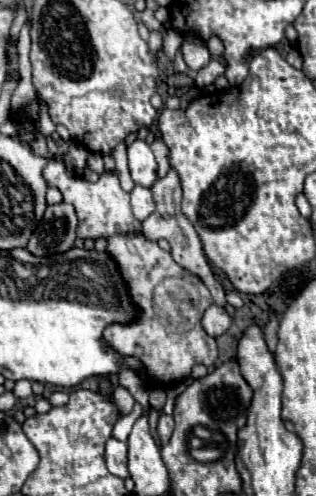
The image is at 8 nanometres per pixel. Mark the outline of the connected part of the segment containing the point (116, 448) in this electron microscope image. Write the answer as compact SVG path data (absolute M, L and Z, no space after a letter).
M110 437L106 441L106 453L104 453L104 459L106 459L106 467L112 475L120 477L120 479L126 479L128 477L128 467L126 467L126 461L128 461L128 445Z

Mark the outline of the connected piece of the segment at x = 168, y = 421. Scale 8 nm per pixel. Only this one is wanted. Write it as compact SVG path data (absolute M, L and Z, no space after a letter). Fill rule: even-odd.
M162 415L160 421L158 421L158 435L160 435L162 445L166 445L170 441L172 431L174 431L174 417L172 415Z

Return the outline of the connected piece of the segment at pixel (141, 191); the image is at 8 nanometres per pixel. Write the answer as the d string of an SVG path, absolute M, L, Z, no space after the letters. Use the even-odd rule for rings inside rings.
M136 185L130 195L132 195L132 211L134 211L134 217L138 221L144 221L146 217L150 217L154 213L156 205L154 205L154 199L152 199L150 189Z

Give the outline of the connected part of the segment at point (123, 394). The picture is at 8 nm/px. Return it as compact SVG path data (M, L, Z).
M116 387L116 391L114 391L114 401L116 401L118 409L122 409L124 415L128 415L130 409L132 409L132 405L134 405L134 397L132 397L124 387Z

